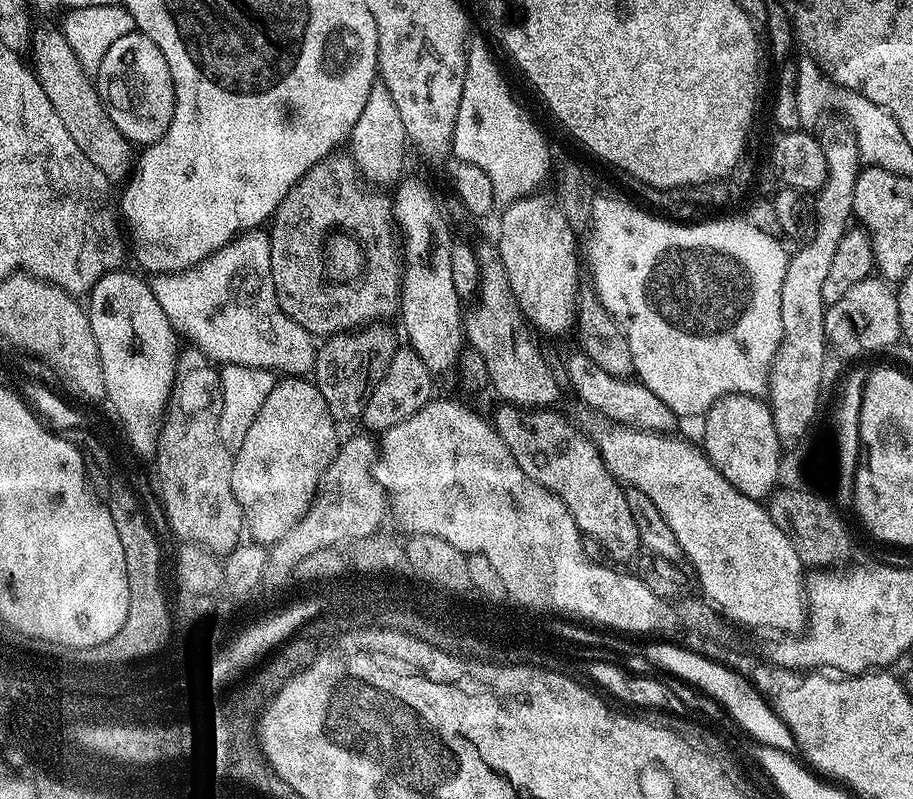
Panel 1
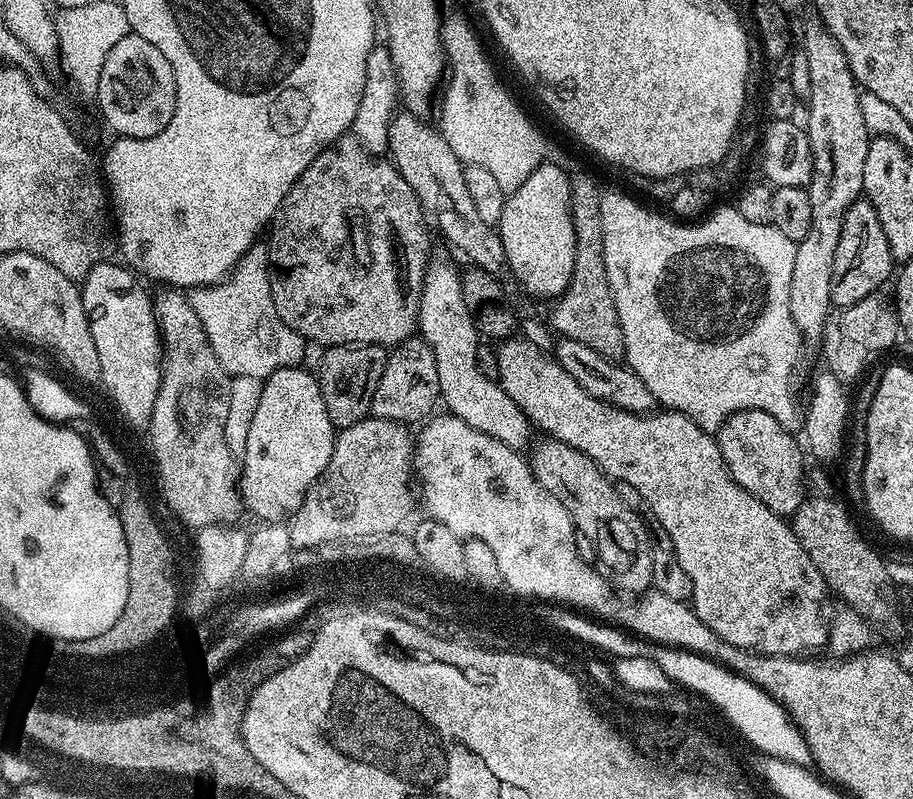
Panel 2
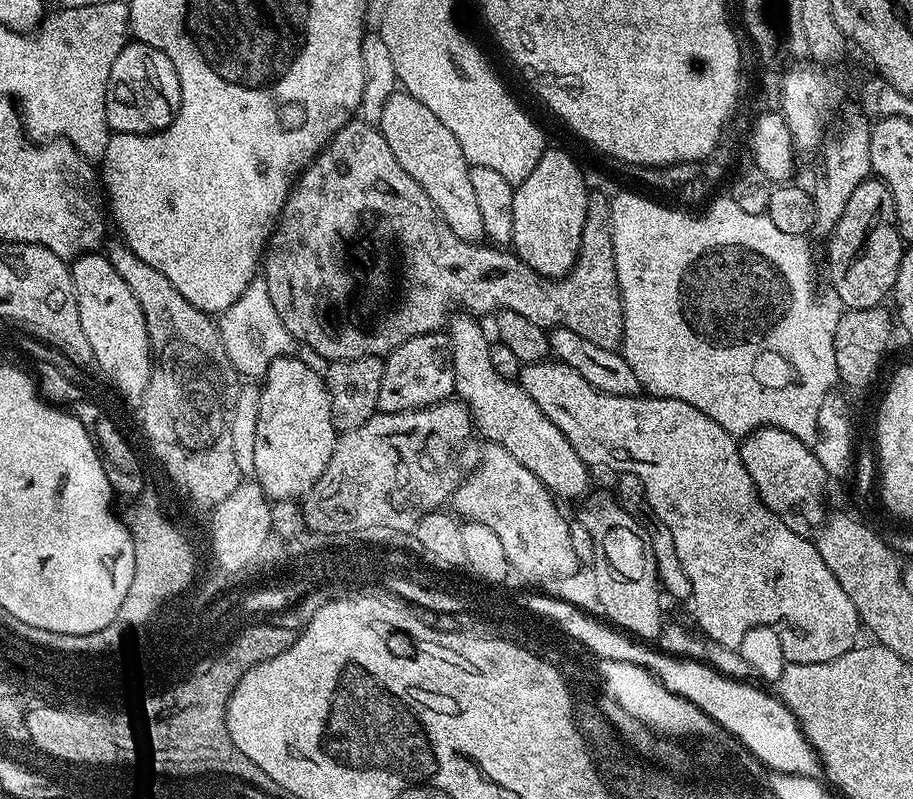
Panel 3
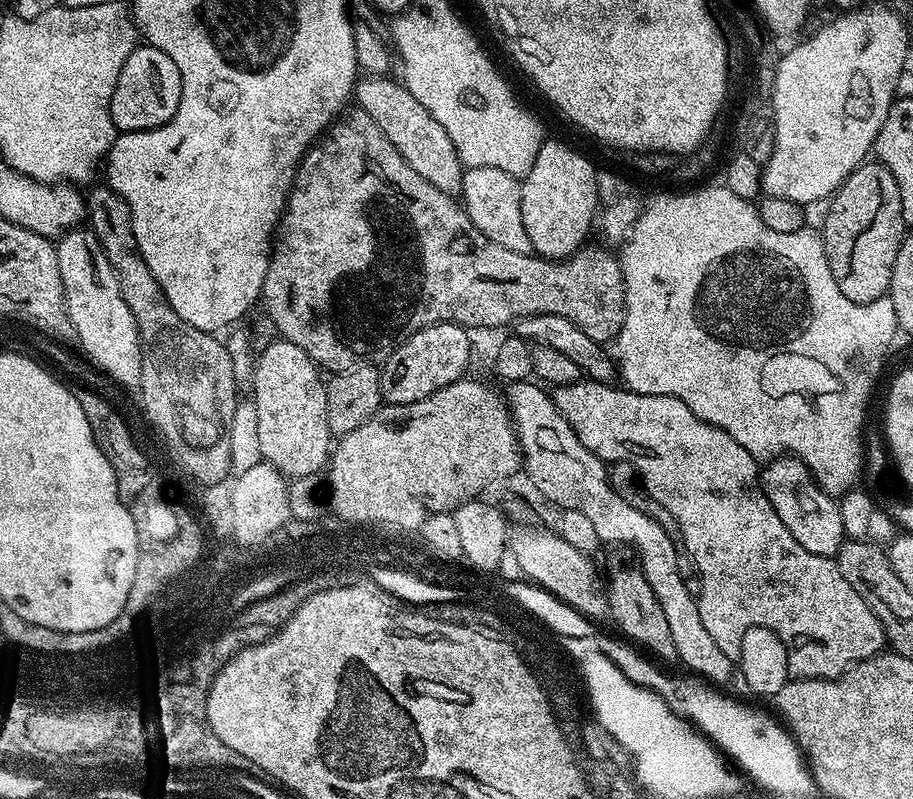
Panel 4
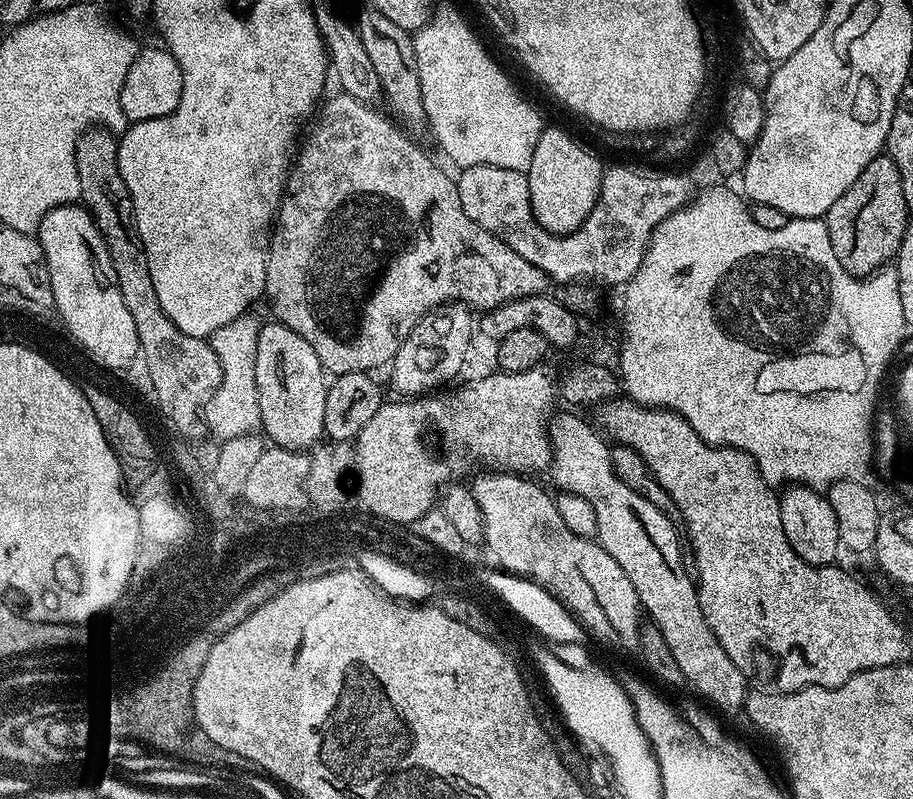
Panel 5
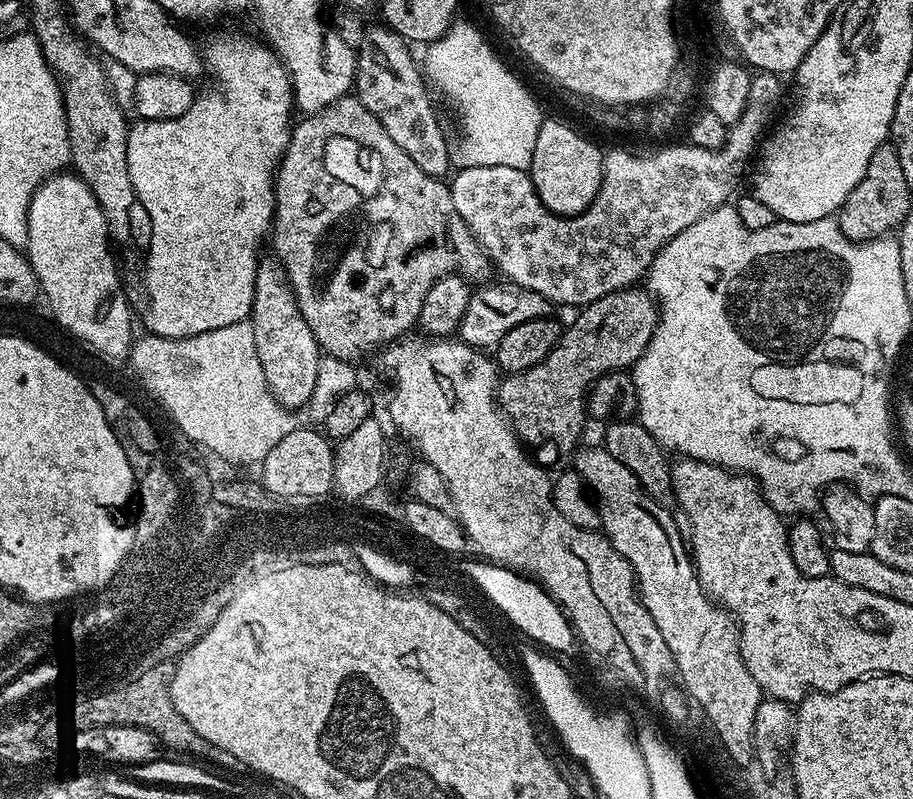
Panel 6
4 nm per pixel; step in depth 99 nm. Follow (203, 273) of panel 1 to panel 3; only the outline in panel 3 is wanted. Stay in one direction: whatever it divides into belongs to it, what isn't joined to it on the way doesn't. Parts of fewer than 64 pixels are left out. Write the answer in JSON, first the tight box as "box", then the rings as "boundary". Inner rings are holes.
{"box":[218,278,293,378],"boundary":[[[253,278],[243,294],[226,311],[219,313],[218,327],[230,362],[244,378],[263,377],[278,357],[289,355],[293,351],[292,335],[286,330],[286,326],[282,326],[282,318],[278,318],[278,310],[274,310],[274,302],[270,302],[270,294],[263,278]]]}

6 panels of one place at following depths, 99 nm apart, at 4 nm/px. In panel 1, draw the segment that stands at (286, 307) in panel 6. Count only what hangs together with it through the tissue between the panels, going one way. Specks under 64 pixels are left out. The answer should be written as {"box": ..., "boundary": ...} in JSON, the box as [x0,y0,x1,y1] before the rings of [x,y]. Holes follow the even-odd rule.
{"box":[232,378,337,544],"boundary":[[[308,378],[277,379],[274,390],[270,390],[266,402],[262,402],[258,418],[254,418],[250,430],[246,430],[246,438],[242,438],[232,458],[234,498],[244,515],[247,535],[256,544],[277,544],[304,517],[316,497],[316,487],[320,485],[322,474],[336,456],[336,428],[337,421],[333,420],[326,398],[322,398],[315,382]]]}

